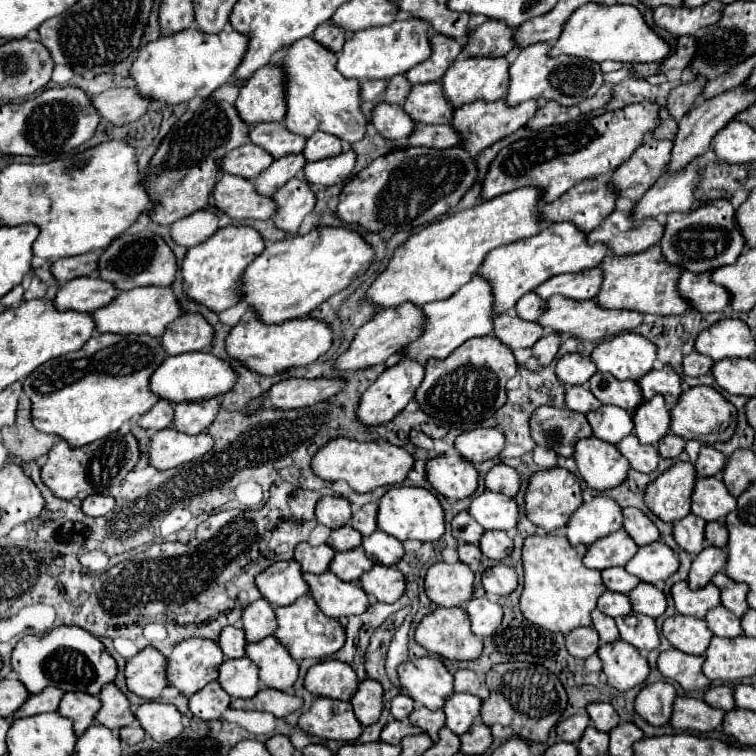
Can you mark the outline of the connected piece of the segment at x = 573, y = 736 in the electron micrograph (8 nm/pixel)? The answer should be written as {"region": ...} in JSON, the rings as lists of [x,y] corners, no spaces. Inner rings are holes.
{"region":[[[582,712],[582,714],[576,714],[576,716],[570,716],[570,718],[562,720],[556,726],[556,736],[558,736],[558,740],[578,744],[588,726],[590,726],[590,716],[586,712]]]}

